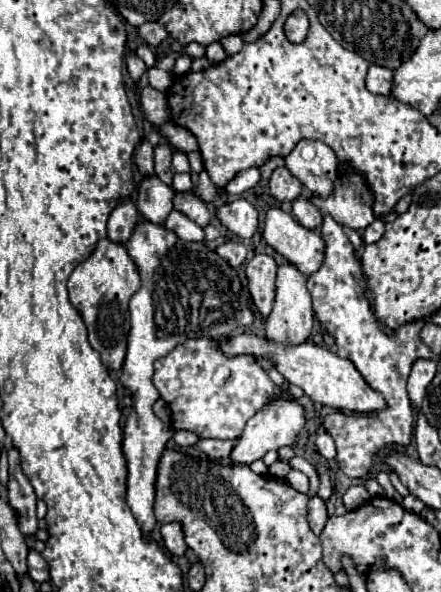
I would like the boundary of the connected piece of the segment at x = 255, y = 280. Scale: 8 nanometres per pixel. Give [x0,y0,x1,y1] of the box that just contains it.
[247,255,277,319]

